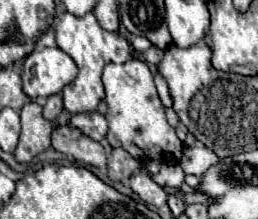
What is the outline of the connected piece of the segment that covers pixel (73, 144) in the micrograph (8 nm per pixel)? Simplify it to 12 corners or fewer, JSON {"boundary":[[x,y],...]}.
{"boundary":[[57,126],[53,148],[85,166],[105,168],[105,150],[71,126]]}

